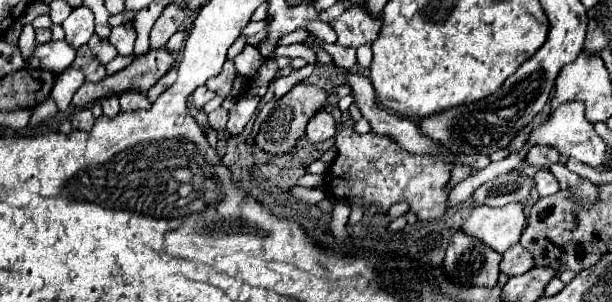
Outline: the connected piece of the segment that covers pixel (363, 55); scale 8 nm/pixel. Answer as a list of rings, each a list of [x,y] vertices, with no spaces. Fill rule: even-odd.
[[[361,45],[357,49],[357,65],[368,68],[372,61],[371,45]]]

